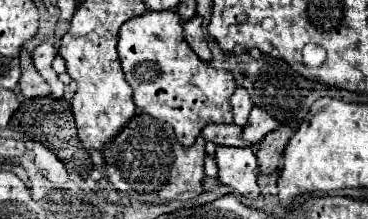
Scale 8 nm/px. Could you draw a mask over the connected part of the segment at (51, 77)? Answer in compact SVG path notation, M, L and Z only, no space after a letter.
M40 43L34 53L32 53L32 59L34 59L34 67L38 69L38 73L44 77L44 81L52 87L52 97L54 99L60 99L64 95L64 83L58 79L58 73L52 69L52 61L54 61L54 47L52 43Z

